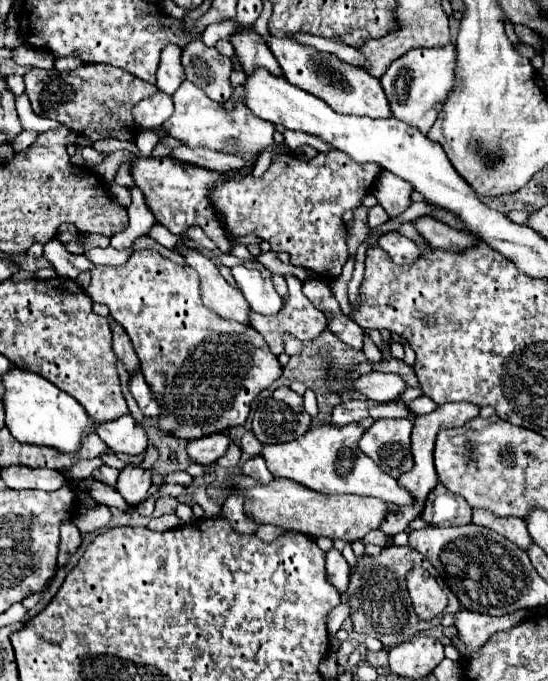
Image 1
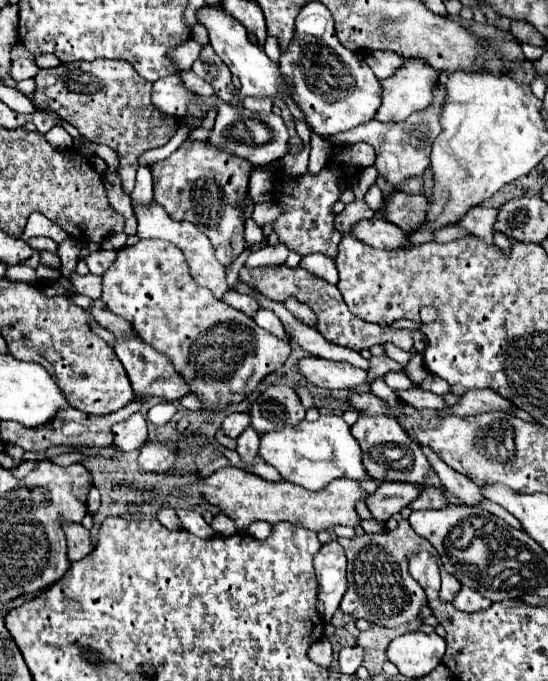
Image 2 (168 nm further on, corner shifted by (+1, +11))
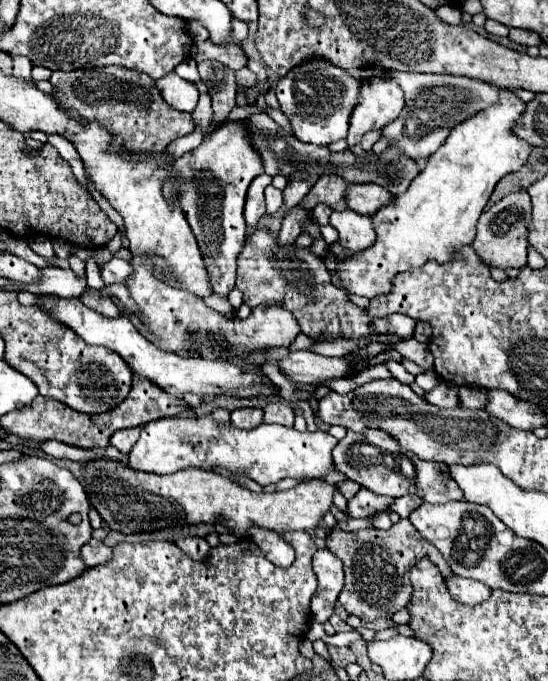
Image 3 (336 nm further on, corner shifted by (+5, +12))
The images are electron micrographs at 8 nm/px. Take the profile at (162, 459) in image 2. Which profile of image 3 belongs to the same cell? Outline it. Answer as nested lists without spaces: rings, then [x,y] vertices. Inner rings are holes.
[[[212,416],[204,418],[160,418],[142,426],[136,446],[128,454],[134,470],[152,474],[174,474],[184,468],[210,470],[224,466],[230,472],[242,472],[258,484],[274,484],[282,478],[324,478],[334,470],[332,450],[338,444],[328,432],[298,432],[280,424],[260,424],[252,430],[238,430],[230,424],[216,424]]]

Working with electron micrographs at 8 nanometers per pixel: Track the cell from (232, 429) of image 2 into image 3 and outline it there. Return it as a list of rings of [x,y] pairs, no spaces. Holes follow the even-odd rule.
[[[238,408],[230,416],[230,424],[234,428],[240,428],[240,430],[254,428],[254,426],[262,424],[262,414],[264,412],[260,408]]]

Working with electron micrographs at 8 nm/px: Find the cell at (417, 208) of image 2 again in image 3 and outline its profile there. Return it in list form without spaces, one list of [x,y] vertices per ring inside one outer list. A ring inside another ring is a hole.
[[[350,184],[346,192],[346,204],[350,210],[366,216],[374,216],[380,208],[392,204],[394,194],[378,184]]]

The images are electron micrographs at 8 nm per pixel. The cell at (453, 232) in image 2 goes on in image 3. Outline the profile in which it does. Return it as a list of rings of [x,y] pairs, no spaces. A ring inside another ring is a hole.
[[[528,192],[508,194],[500,202],[496,202],[492,208],[482,212],[478,226],[476,226],[476,236],[474,236],[472,248],[478,252],[478,256],[488,266],[520,268],[526,264],[526,256],[528,256],[528,224],[530,224],[530,220],[532,220],[532,204],[530,204]]]

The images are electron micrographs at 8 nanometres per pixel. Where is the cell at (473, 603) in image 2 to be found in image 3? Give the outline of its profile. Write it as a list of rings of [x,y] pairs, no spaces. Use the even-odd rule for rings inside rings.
[[[452,576],[448,582],[448,590],[452,594],[452,598],[460,604],[468,604],[468,606],[476,606],[482,604],[490,598],[490,588],[486,584],[480,584],[476,580],[470,578],[460,578],[460,576]]]

